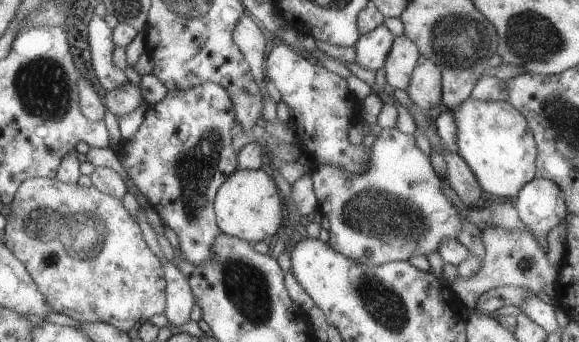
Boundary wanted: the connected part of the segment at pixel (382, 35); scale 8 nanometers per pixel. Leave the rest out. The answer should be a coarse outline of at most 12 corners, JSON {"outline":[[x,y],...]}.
{"outline":[[384,24],[361,34],[356,62],[382,69],[394,39]]}

